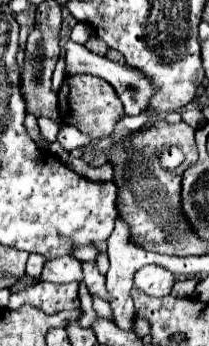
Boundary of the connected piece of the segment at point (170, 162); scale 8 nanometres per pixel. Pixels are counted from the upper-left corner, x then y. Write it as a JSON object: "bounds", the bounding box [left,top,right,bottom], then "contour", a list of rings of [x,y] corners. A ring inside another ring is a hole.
{"bounds":[161,147,183,169],"contour":[[[171,147],[171,149],[167,149],[163,155],[161,155],[161,165],[163,165],[163,169],[175,169],[175,167],[179,167],[183,163],[183,153],[177,149],[177,147]]]}

